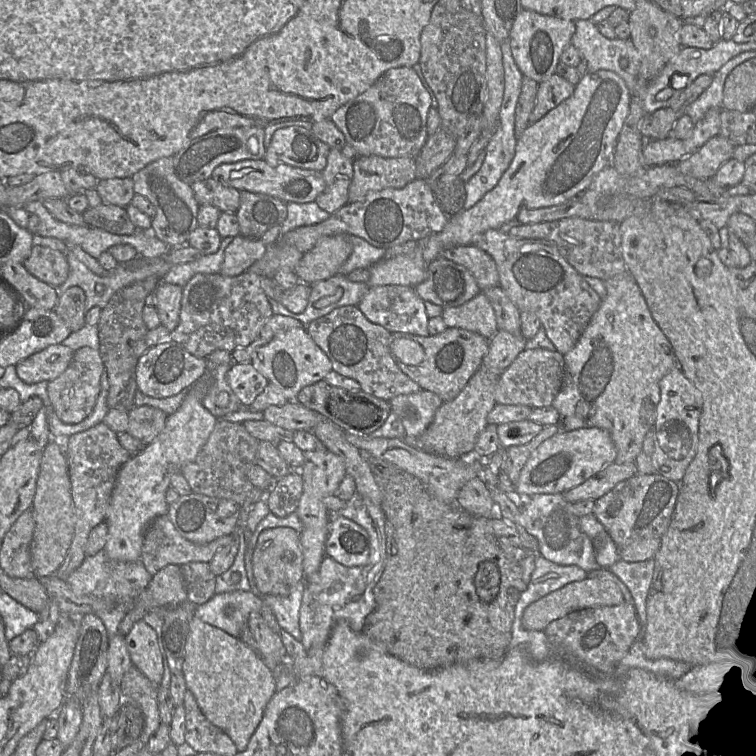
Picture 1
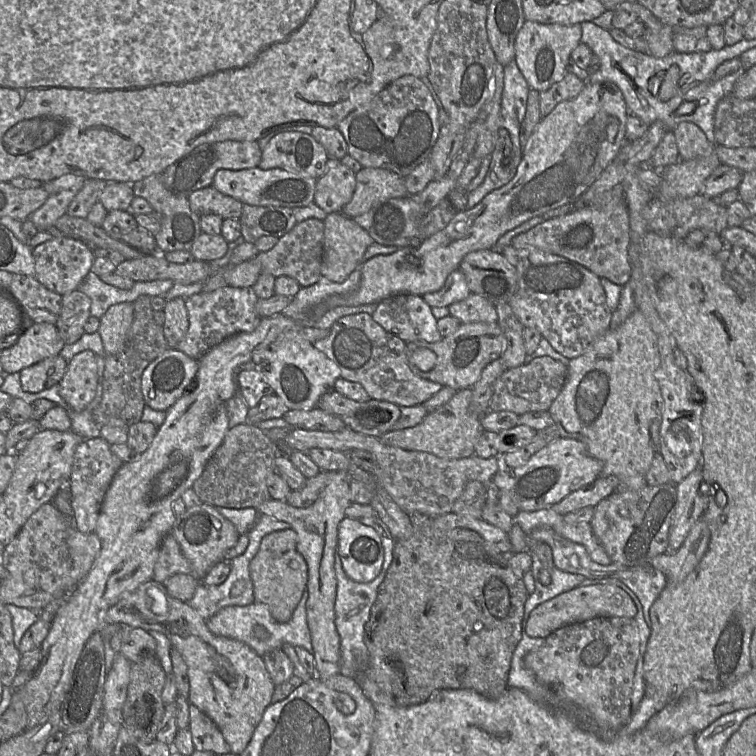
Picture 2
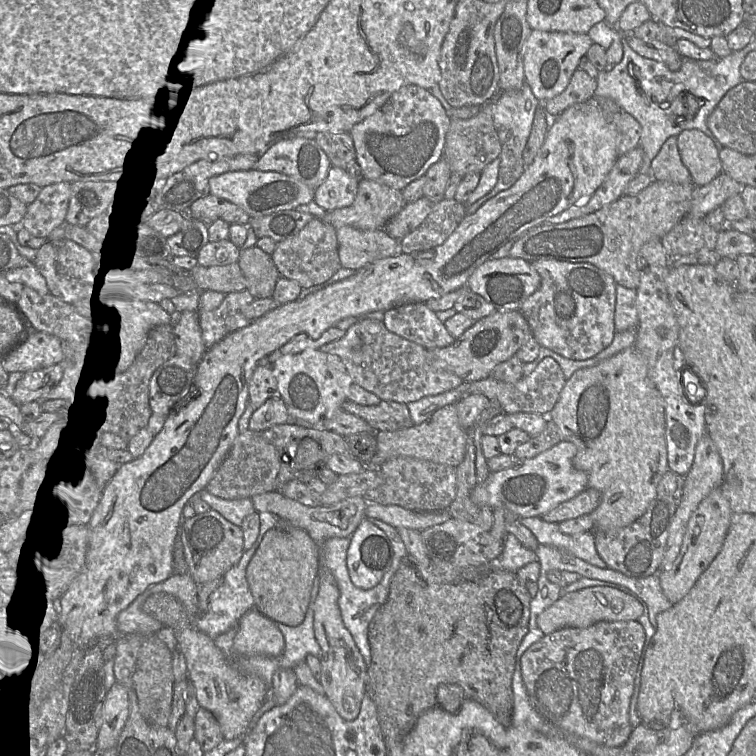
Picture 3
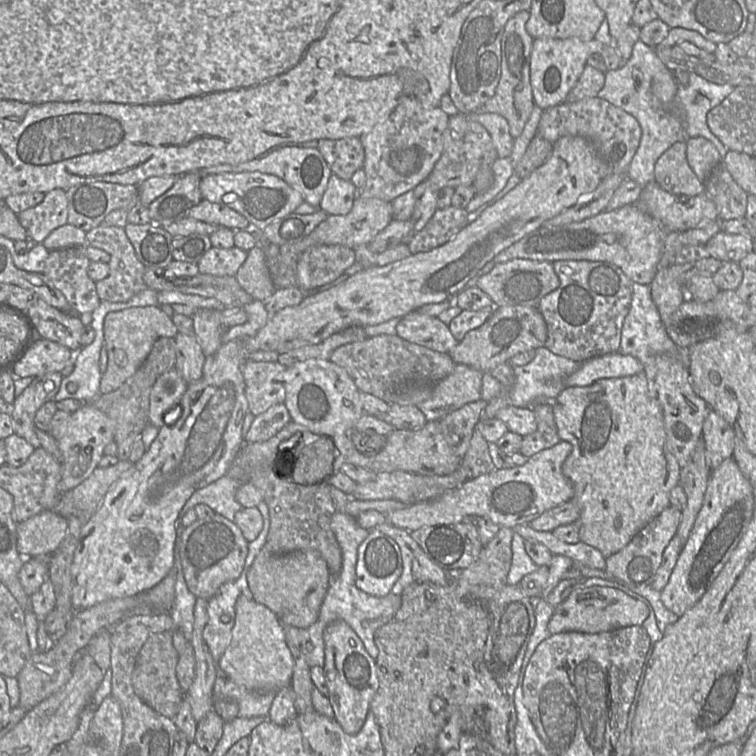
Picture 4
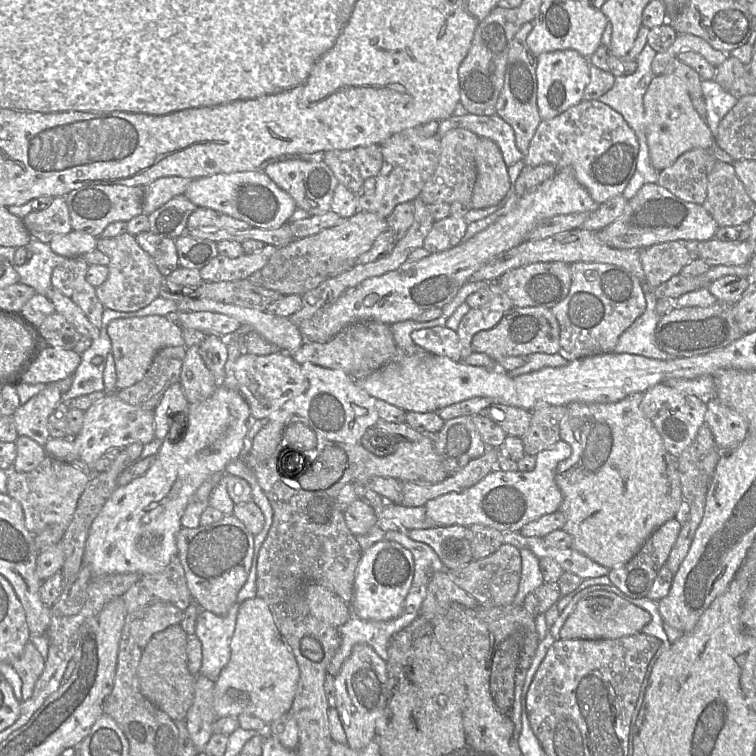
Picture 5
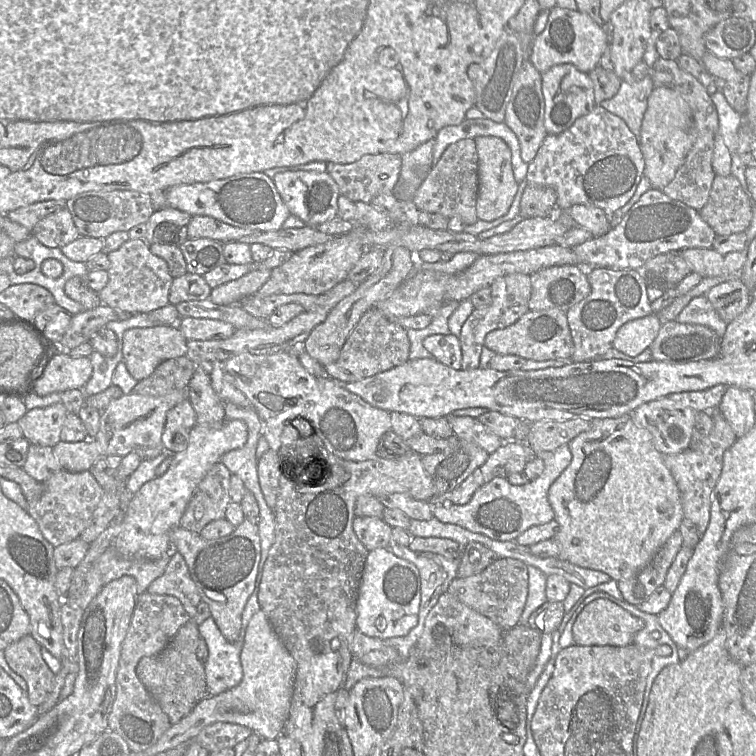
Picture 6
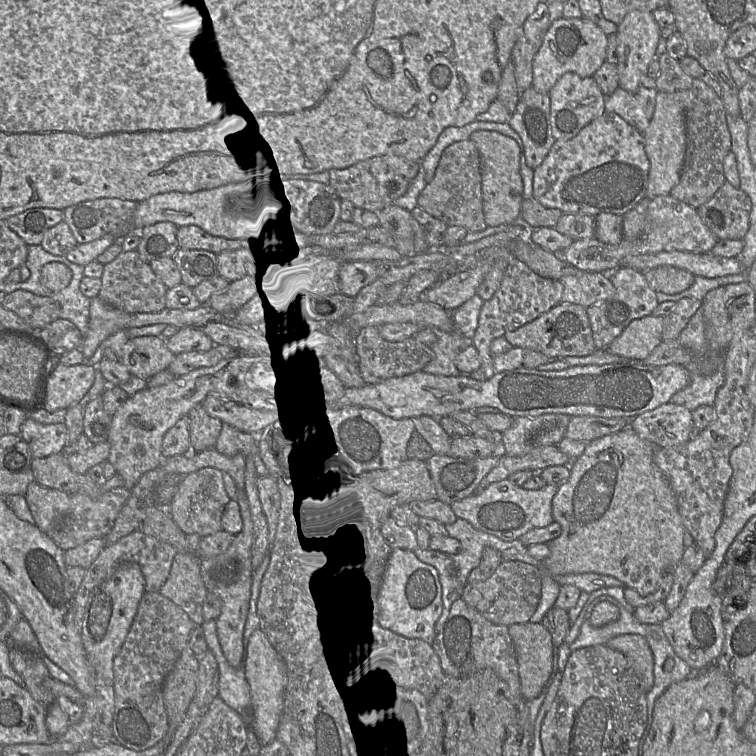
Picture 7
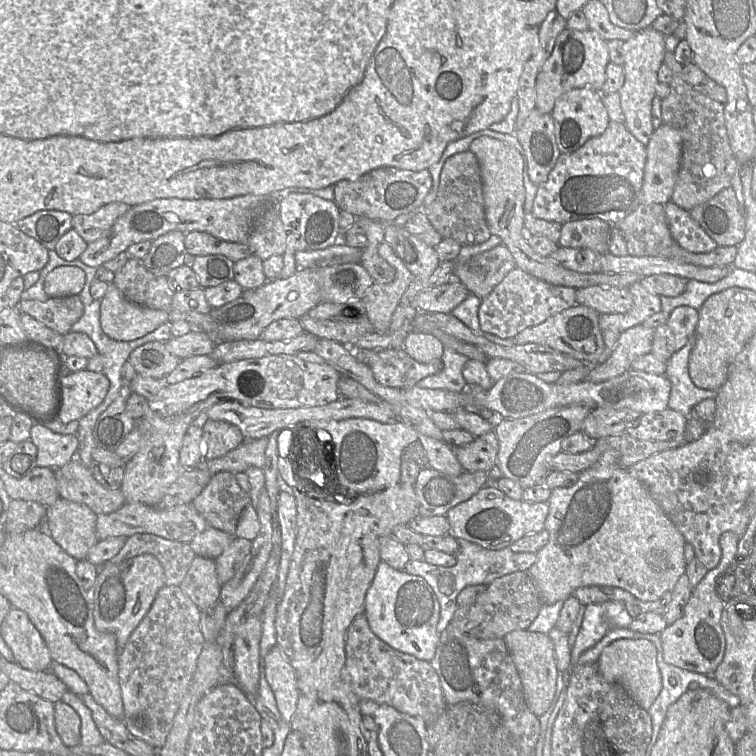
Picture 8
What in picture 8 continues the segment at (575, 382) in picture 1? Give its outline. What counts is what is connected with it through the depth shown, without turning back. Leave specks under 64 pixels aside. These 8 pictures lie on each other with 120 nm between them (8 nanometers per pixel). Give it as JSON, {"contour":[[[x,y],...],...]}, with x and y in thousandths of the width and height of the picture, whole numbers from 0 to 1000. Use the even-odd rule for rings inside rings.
{"contour":[[[813,594],[802,595],[782,619],[766,626],[765,636],[754,644],[739,644],[730,648],[726,665],[726,680],[721,689],[721,700],[726,705],[726,717],[710,733],[709,743],[698,753],[720,799],[733,799],[747,795],[769,776],[775,775],[811,775],[823,778],[848,795],[860,796],[870,794],[880,783],[889,782],[907,755],[905,739],[906,713],[870,665],[861,657],[853,643],[840,632],[829,619],[819,615],[819,598]]]}

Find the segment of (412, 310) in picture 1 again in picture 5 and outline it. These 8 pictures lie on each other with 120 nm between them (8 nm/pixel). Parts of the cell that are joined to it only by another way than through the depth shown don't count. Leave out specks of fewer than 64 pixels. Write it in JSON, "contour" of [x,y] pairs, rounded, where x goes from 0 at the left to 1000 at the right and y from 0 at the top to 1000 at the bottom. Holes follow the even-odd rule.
{"contour":[[[590,431],[549,437],[544,440],[544,447],[566,467],[590,471],[602,479],[611,478],[607,446]]]}

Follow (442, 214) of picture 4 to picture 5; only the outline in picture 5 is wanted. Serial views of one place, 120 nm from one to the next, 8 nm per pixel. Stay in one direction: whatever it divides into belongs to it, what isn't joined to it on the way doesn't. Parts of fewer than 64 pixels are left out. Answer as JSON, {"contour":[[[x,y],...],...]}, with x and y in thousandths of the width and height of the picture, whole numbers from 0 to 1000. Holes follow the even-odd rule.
{"contour":[[[593,287],[575,292],[562,313],[560,328],[569,335],[593,331],[611,320],[619,295],[614,287]]]}

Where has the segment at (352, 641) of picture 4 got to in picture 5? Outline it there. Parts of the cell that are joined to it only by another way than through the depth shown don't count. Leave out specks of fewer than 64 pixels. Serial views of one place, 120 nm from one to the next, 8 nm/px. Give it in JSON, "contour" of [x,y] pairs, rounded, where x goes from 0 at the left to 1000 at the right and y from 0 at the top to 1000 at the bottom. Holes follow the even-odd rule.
{"contour":[[[483,851],[467,854],[463,868],[448,889],[440,894],[442,935],[459,974],[460,987],[475,992],[483,989],[497,974],[497,955],[505,947],[513,921],[511,874]]]}

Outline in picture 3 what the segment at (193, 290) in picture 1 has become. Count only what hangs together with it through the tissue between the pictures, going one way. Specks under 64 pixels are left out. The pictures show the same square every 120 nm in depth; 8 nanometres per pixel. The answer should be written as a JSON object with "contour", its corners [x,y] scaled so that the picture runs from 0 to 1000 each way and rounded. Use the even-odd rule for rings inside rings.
{"contour":[[[327,384],[306,386],[296,392],[284,410],[261,413],[266,446],[272,460],[332,427],[320,415],[320,407],[332,402],[335,397],[336,393]]]}

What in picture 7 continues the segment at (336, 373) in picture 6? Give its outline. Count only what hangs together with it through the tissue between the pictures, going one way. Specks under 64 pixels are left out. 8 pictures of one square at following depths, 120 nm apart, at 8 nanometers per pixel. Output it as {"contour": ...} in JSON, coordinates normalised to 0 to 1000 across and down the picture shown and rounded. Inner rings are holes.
{"contour":[[[487,431],[470,444],[470,466],[474,475],[476,496],[485,508],[499,508],[516,500],[541,496],[560,487],[573,475],[569,459],[542,446],[529,452],[515,452],[501,442],[501,433]]]}

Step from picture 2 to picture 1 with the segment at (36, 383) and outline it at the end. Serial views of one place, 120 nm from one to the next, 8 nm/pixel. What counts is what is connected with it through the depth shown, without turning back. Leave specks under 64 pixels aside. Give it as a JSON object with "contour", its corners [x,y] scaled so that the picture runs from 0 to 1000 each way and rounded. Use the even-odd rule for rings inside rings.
{"contour":[[[82,454],[67,456],[26,478],[21,493],[34,508],[69,504],[87,489],[98,466]]]}

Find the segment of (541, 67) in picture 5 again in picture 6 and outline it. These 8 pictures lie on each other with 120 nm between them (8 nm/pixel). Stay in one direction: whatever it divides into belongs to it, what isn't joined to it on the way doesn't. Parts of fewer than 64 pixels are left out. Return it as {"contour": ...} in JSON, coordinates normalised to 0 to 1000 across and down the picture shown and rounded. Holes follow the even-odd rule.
{"contour":[[[754,83],[730,87],[716,97],[717,122],[721,134],[720,164],[725,177],[739,177],[751,171],[762,157],[776,151],[788,139],[786,112],[778,97]]]}

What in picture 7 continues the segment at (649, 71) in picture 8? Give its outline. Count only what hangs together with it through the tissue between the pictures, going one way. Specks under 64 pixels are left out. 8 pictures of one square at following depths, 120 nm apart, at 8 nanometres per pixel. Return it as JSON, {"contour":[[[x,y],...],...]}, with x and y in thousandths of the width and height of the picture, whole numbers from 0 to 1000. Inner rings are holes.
{"contour":[[[839,13],[832,16],[817,33],[815,42],[816,60],[816,94],[819,115],[829,122],[839,123],[848,114],[848,104],[856,99],[861,81],[868,75],[868,66],[873,53],[874,37],[866,29],[861,16]]]}

